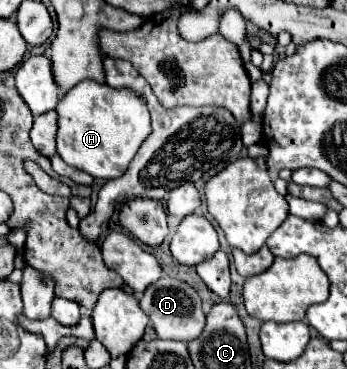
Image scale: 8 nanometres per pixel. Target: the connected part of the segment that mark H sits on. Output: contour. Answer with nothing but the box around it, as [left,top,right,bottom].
[57,81,151,181]

